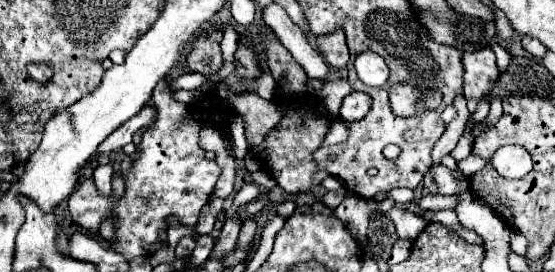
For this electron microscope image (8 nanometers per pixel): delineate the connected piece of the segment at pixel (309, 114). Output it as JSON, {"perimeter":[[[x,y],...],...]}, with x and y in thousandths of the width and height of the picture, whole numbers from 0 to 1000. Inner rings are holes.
{"perimeter":[[[514,283],[499,298],[499,349],[495,349],[495,379],[514,401],[506,445],[488,482],[481,482],[481,496],[467,533],[449,533],[449,555],[463,570],[470,621],[481,643],[488,643],[499,665],[499,680],[514,695],[514,710],[532,724],[539,710],[568,702],[571,688],[578,688],[578,665],[593,643],[589,629],[575,629],[568,614],[560,563],[582,533],[582,504],[596,467],[596,438],[582,415],[586,401],[568,349],[550,342],[535,357],[517,342],[510,313],[514,313]]]}

